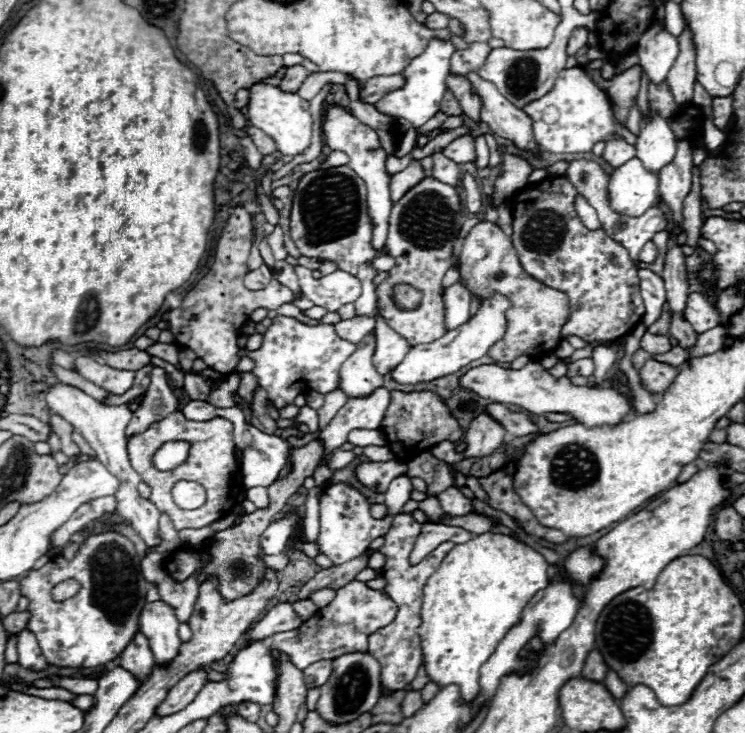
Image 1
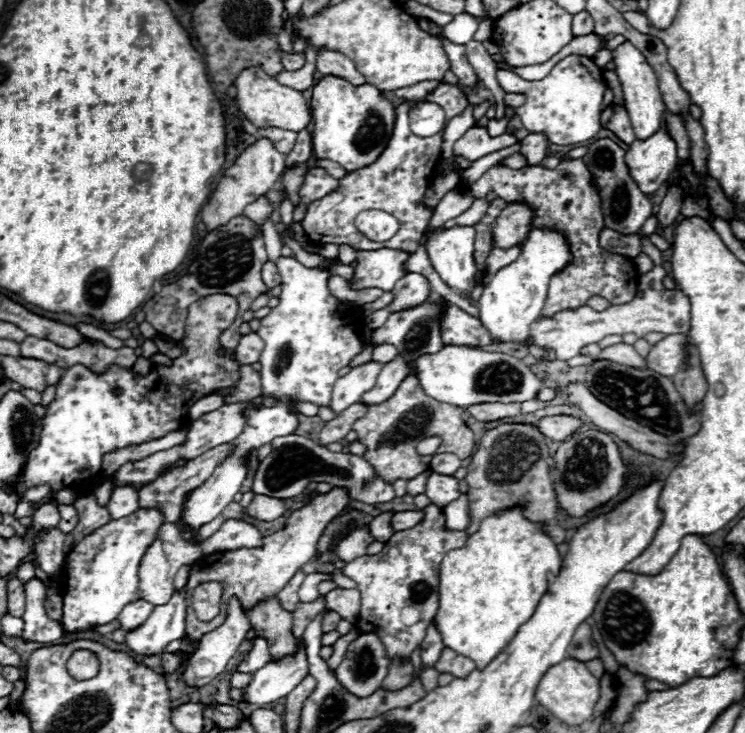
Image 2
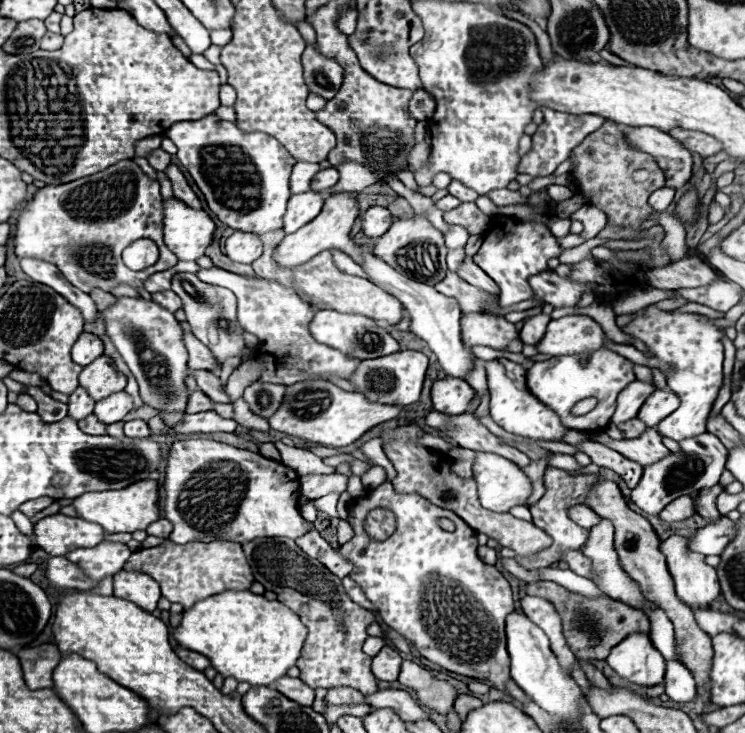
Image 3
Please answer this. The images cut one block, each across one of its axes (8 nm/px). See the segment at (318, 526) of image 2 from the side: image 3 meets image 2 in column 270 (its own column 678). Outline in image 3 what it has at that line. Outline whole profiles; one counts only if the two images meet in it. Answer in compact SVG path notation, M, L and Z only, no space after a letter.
M670 536L660 544L660 550L666 556L678 598L688 606L710 606L720 594L716 570L704 562L702 554L688 550L688 538Z

